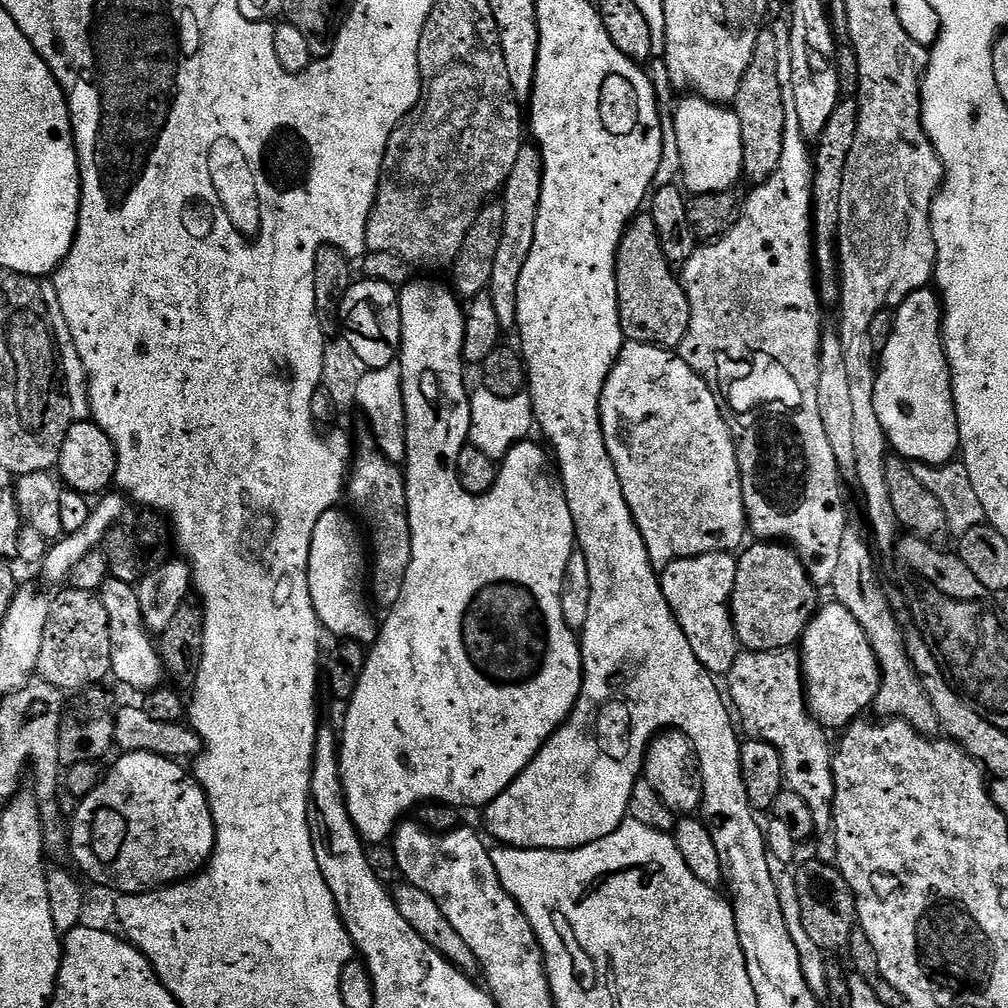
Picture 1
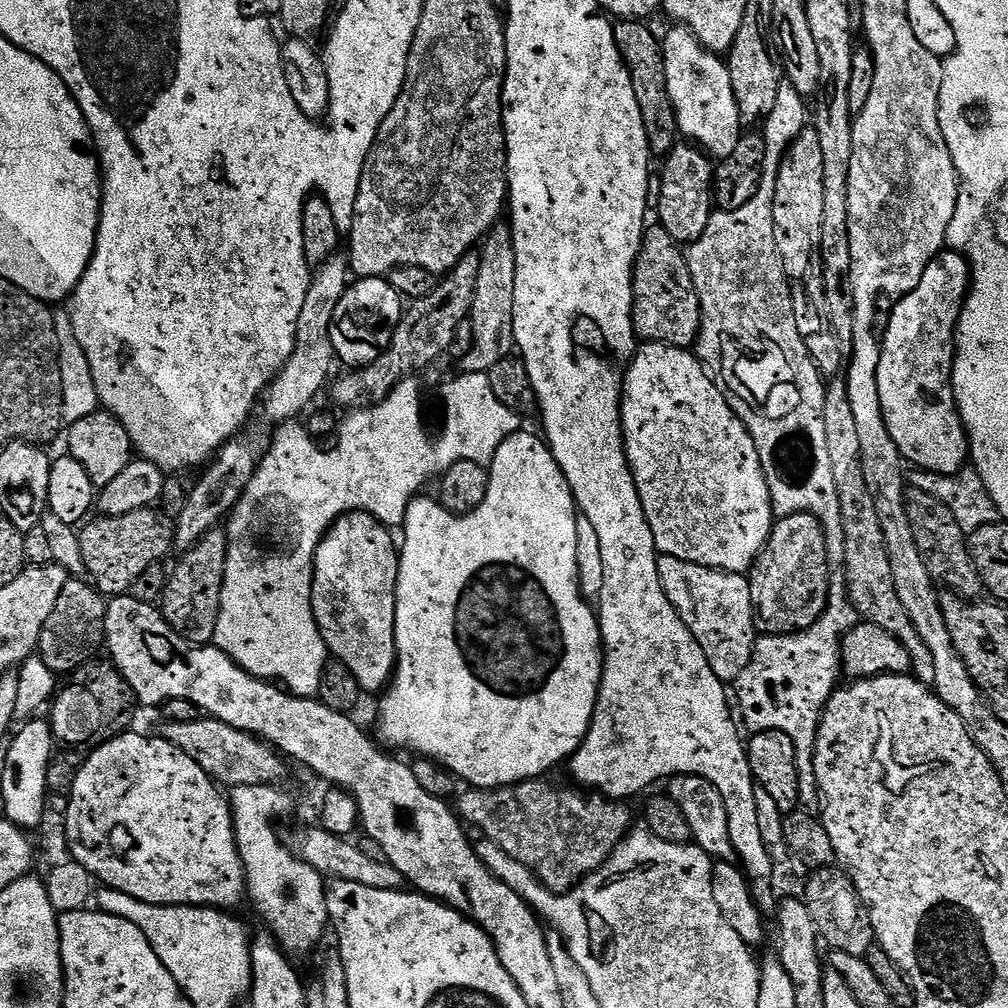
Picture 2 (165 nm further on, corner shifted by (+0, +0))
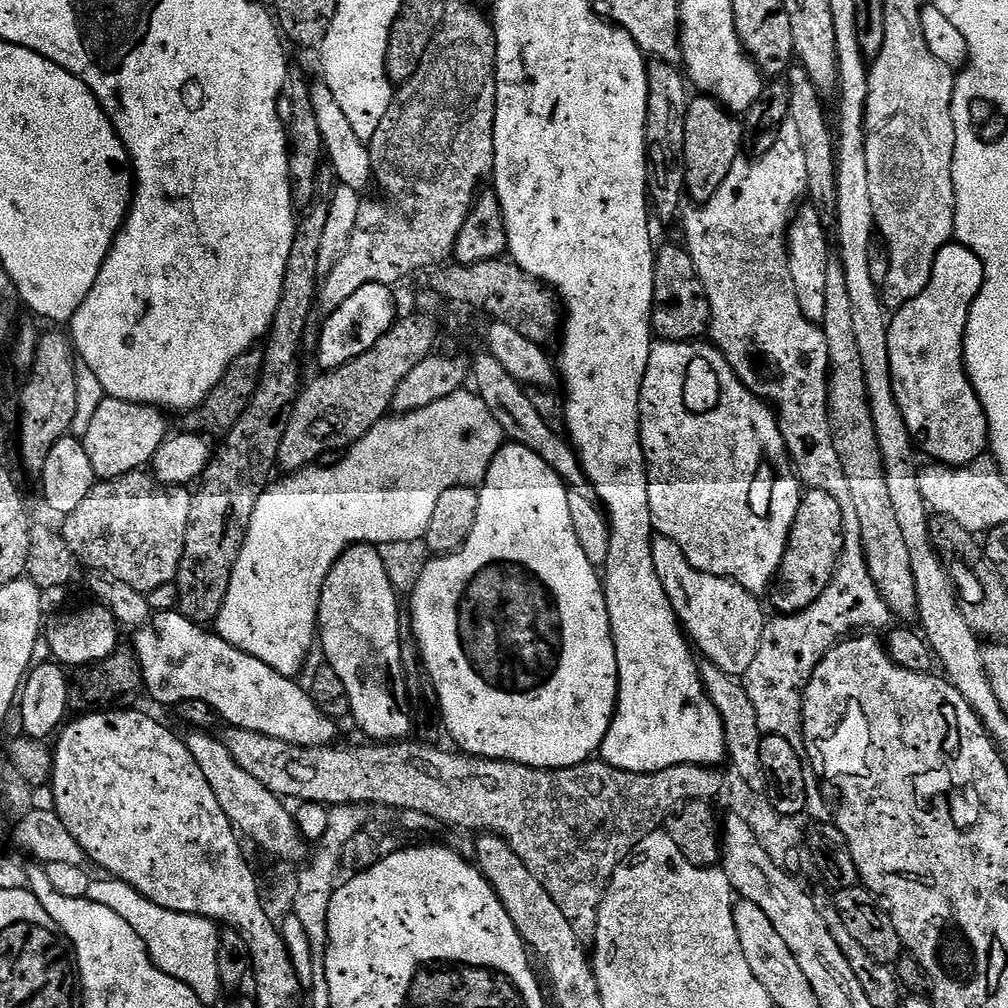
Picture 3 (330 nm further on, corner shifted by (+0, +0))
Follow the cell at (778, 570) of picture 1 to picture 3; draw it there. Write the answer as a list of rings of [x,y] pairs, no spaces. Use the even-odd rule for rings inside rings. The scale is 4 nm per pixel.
[[[807,489],[801,495],[798,514],[790,530],[788,549],[770,589],[775,611],[782,616],[793,616],[795,612],[806,610],[818,602],[834,578],[843,549],[844,526],[838,498],[834,494],[826,494],[826,490]]]

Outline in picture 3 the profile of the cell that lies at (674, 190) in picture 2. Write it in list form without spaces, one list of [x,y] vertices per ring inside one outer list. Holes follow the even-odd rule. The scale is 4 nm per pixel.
[[[703,94],[689,99],[684,125],[684,190],[689,201],[696,200],[692,202],[701,205],[714,198],[714,194],[718,194],[718,186],[722,186],[722,182],[726,182],[726,174],[730,174],[730,166],[734,166],[734,162],[741,159],[740,147],[746,144],[746,128],[739,115],[729,112],[713,96]]]

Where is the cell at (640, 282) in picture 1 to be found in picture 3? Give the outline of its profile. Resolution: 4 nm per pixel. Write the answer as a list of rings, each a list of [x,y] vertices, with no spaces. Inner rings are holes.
[[[679,243],[668,244],[656,254],[654,266],[654,298],[652,299],[652,330],[660,340],[673,340],[679,344],[696,342],[709,331],[712,315],[706,290],[698,278],[698,270],[690,258],[687,247]]]

